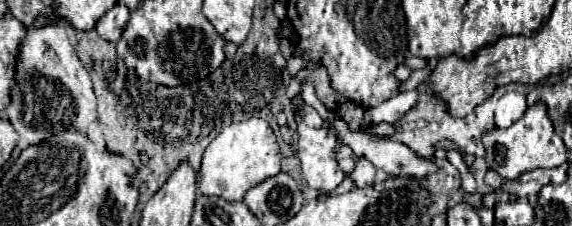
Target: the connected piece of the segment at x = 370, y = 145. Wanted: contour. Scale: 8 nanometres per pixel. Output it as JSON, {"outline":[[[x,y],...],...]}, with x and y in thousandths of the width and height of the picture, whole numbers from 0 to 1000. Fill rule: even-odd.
{"outline":[[[586,500],[579,544],[589,615],[617,659],[624,695],[645,704],[659,748],[670,748],[680,774],[722,774],[722,783],[747,783],[764,757],[764,730],[743,695],[733,695],[705,633],[659,615],[642,580],[614,580],[610,553]]]}

